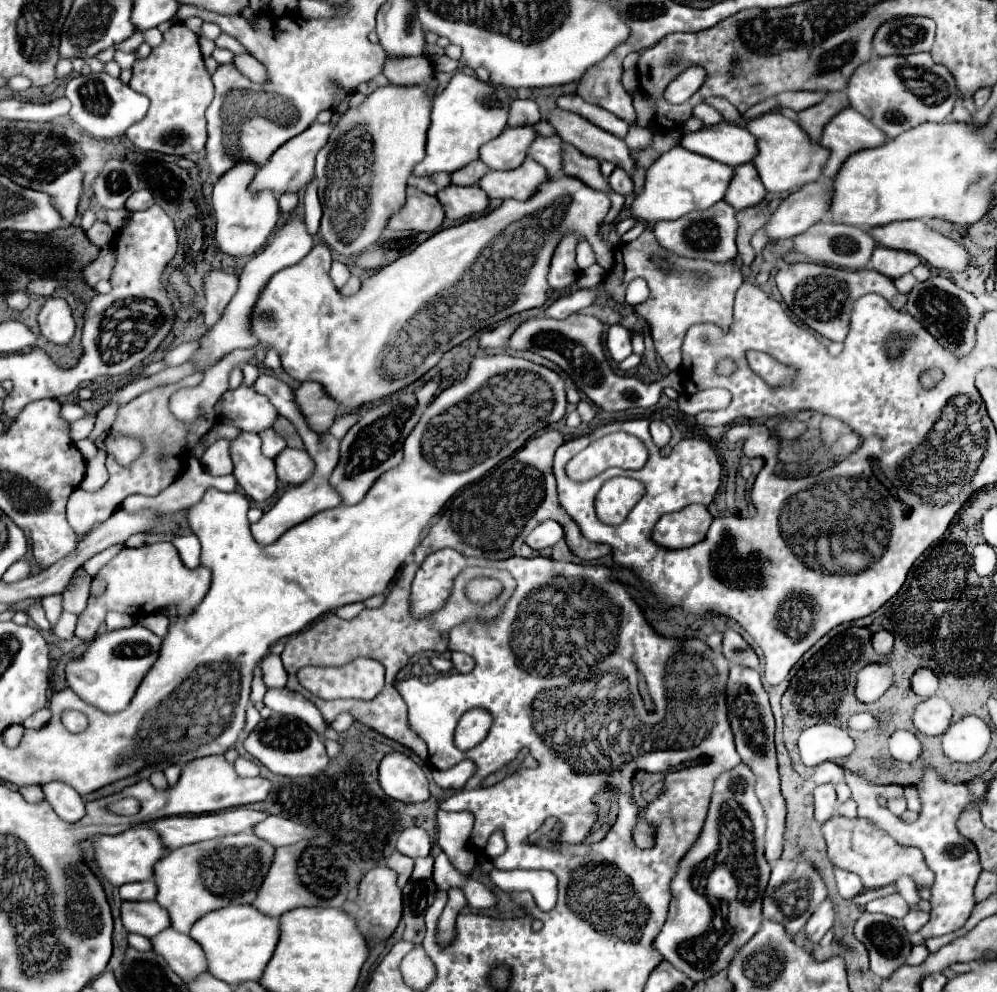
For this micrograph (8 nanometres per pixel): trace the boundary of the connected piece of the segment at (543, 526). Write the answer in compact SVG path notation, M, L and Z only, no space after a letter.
M545 520L525 538L525 544L529 544L533 550L545 550L555 546L561 538L563 538L563 528L553 520Z

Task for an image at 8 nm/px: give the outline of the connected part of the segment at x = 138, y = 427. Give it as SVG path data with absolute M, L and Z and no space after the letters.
M169 384L155 388L151 392L145 392L131 400L127 406L119 408L117 418L111 426L113 434L119 436L133 436L143 444L143 452L139 458L135 458L129 466L121 466L115 462L113 456L107 456L107 472L109 480L107 484L97 490L97 492L87 492L77 488L67 504L67 520L71 528L79 534L85 536L93 526L105 522L127 496L131 494L143 494L143 496L157 496L161 490L165 490L185 468L185 436L187 436L187 426L179 422L171 410L169 410L169 398L175 390L179 390L183 384Z

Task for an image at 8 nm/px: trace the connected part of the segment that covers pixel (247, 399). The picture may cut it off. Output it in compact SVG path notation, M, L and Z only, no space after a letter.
M251 386L227 390L215 404L215 414L219 424L237 426L247 432L271 428L277 418L277 410L269 404L269 400L257 394Z

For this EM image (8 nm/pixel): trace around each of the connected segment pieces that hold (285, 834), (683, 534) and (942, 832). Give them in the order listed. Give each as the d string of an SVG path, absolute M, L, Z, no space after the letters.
M267 816L263 822L253 826L253 834L271 846L289 846L293 842L313 838L315 832L303 824L297 824L283 816Z
M693 504L685 510L665 514L663 520L657 522L653 538L657 540L657 544L663 544L667 548L687 548L705 538L709 522L709 510L705 506Z
M925 766L923 780L917 784L917 792L919 792L919 800L921 800L919 818L911 824L901 824L901 820L895 814L885 814L885 808L881 808L875 800L875 796L879 796L879 794L885 796L887 800L895 798L895 796L903 796L901 786L895 786L895 784L873 786L851 770L845 770L845 782L851 788L851 798L857 802L857 818L869 820L873 826L877 826L879 830L889 834L899 846L919 848L925 856L927 866L935 872L935 884L931 888L931 892L933 892L931 920L911 936L911 944L923 944L927 938L943 936L943 934L959 930L971 916L973 888L975 888L975 882L981 872L979 856L977 856L973 842L963 838L955 828L955 820L959 818L959 812L969 802L969 792L967 792L965 784L951 784L951 782L943 780L941 774L933 766Z

